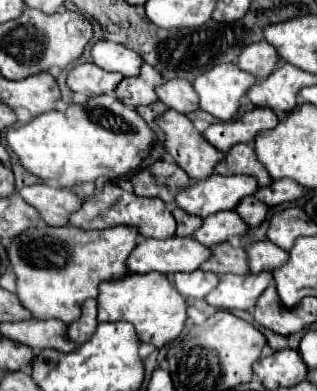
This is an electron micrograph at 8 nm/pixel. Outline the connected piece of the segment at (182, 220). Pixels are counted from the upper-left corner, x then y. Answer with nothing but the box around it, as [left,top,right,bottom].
[172,206,202,236]

